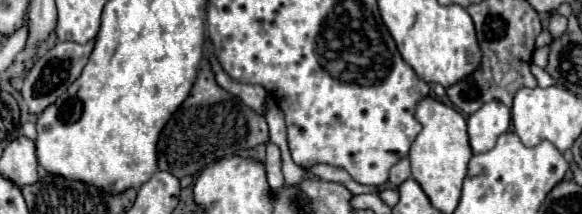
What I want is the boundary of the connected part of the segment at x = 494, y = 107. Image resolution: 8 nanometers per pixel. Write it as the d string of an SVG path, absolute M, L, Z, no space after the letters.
M486 102L476 114L468 118L468 136L474 152L488 152L500 134L510 126L510 108L502 102Z

